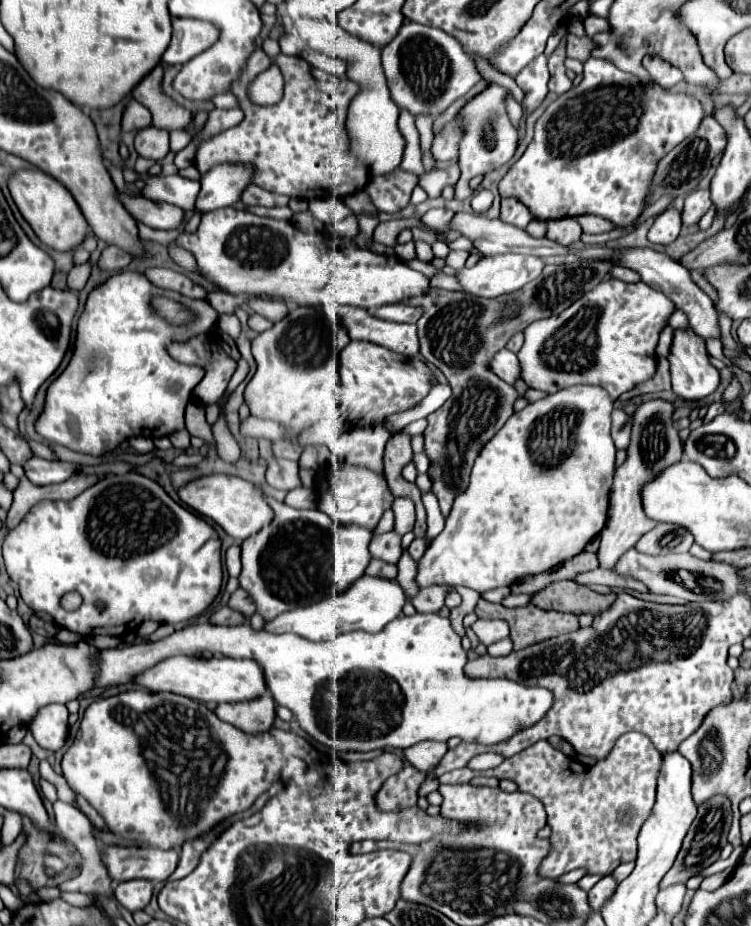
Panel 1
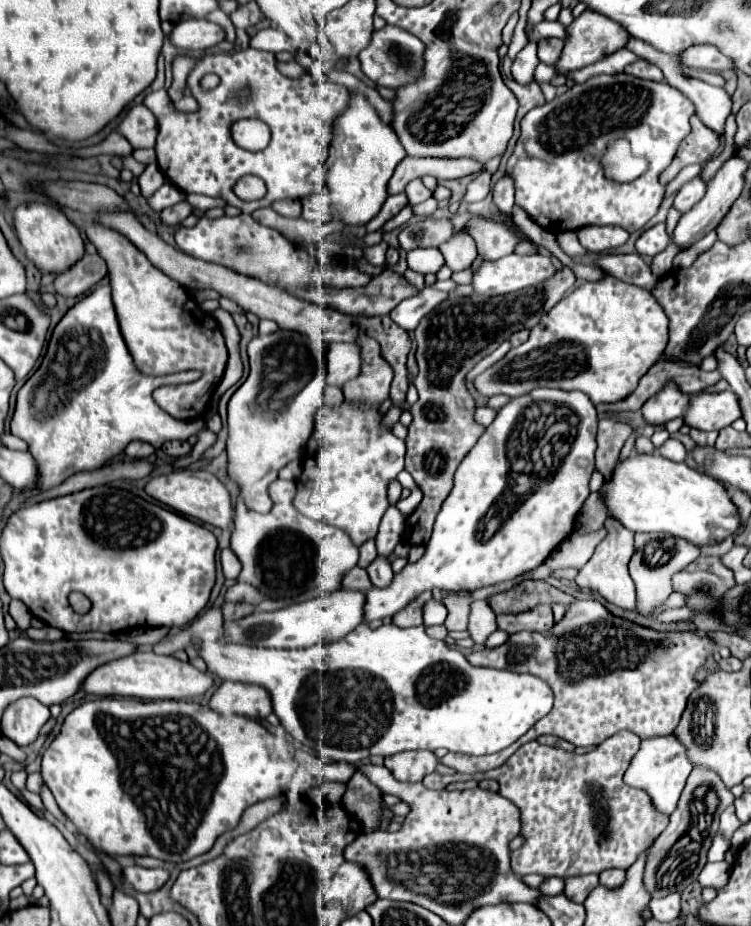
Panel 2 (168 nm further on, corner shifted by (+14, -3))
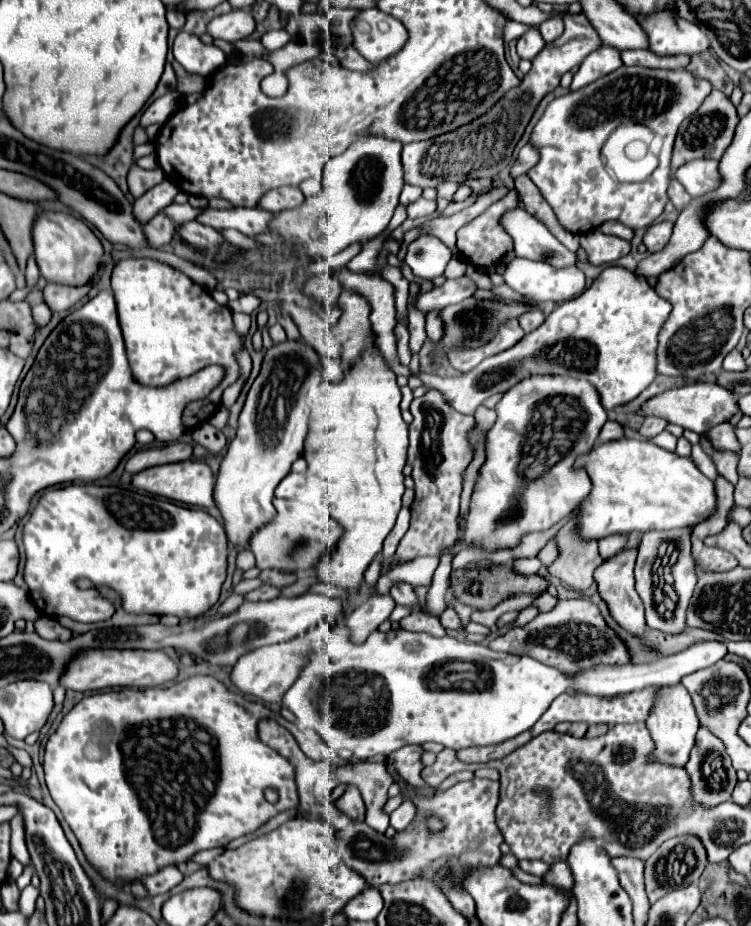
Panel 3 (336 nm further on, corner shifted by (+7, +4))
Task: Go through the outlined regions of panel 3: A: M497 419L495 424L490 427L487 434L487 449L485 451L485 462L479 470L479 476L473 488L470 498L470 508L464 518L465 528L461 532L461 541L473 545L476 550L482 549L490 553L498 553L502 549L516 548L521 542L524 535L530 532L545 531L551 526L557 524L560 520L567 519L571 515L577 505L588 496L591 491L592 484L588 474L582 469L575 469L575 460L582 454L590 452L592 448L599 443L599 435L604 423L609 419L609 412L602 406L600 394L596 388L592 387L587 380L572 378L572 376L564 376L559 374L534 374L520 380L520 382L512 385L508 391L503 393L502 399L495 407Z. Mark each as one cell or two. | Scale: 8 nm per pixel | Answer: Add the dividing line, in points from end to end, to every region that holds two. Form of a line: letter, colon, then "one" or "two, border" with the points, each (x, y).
A: one

